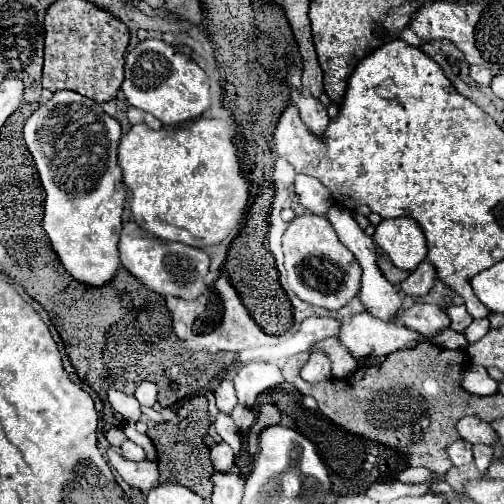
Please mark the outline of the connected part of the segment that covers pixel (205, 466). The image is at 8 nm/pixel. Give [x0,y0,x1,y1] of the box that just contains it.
[158,428,218,502]

